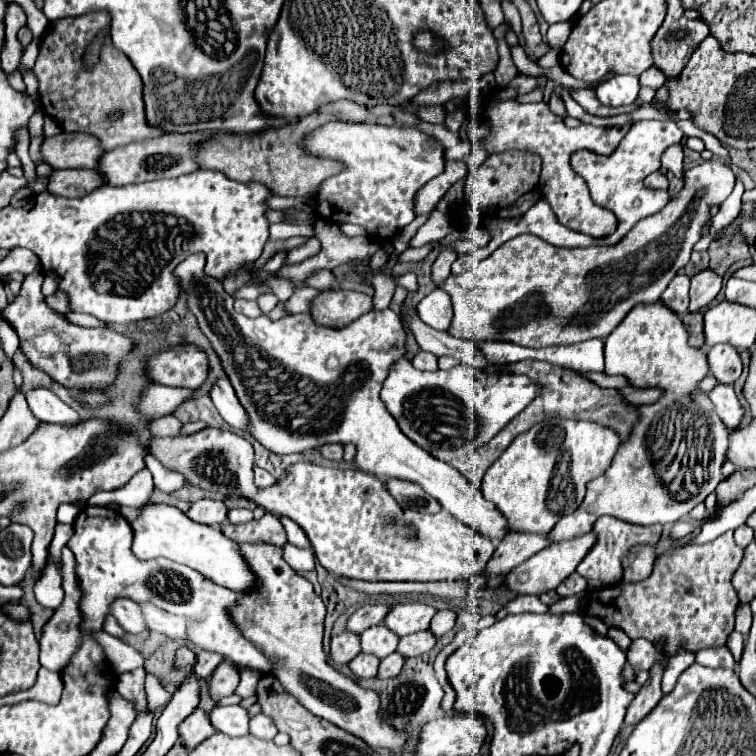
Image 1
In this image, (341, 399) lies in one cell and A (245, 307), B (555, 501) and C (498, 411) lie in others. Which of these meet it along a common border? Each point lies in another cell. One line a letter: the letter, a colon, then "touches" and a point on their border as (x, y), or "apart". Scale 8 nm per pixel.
A: touches (243, 313)
B: touches (498, 509)
C: touches (396, 420)

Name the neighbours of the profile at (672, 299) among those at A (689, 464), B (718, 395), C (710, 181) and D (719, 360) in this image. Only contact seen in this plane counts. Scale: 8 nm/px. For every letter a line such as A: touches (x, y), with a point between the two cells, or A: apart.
A: touches (670, 309)
B: apart
C: touches (666, 287)
D: apart

